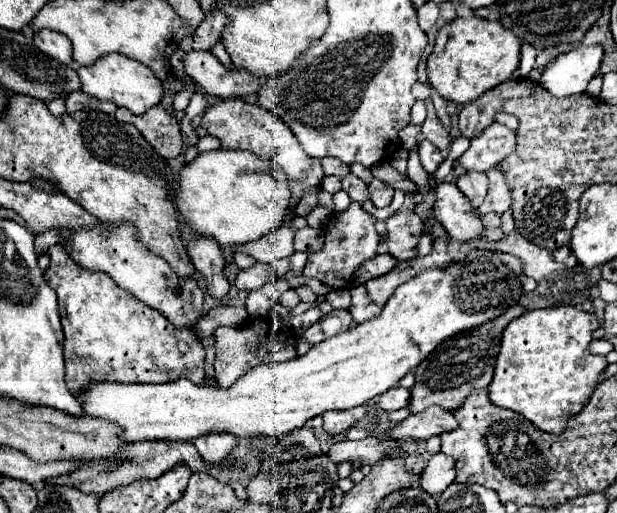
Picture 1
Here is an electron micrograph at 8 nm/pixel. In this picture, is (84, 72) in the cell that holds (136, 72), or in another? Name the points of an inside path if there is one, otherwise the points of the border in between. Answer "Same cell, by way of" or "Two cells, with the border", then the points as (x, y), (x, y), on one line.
Same cell, by way of (97, 85)

